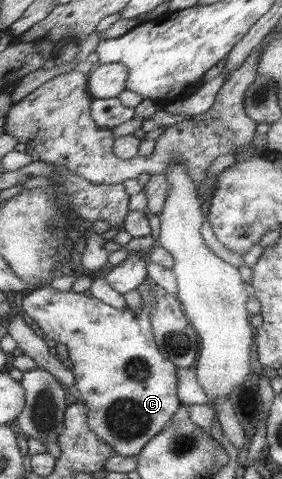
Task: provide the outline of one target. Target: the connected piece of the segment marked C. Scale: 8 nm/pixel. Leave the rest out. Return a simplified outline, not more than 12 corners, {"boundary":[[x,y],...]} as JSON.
{"boundary":[[50,285],[22,311],[68,348],[91,430],[138,456],[182,405],[142,309]]}

